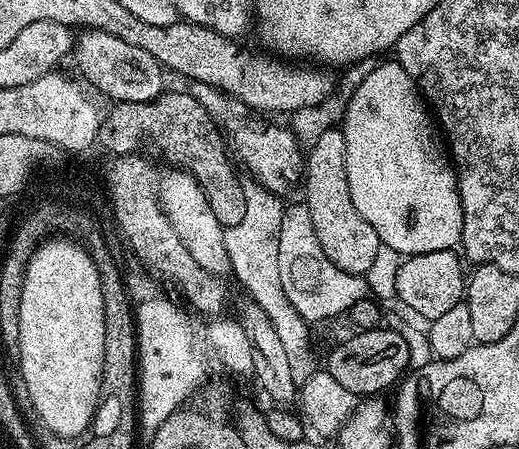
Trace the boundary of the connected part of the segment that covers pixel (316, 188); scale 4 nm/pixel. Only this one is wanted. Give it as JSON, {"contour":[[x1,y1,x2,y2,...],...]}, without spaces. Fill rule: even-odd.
{"contour":[[340,126,331,128,311,143,303,159,304,183,303,202,310,210,315,236,324,253,339,269,364,276,383,244,379,233,359,217,359,209,355,209,355,201,351,201,351,189,347,185,347,141]]}

